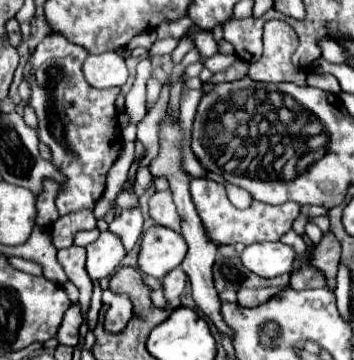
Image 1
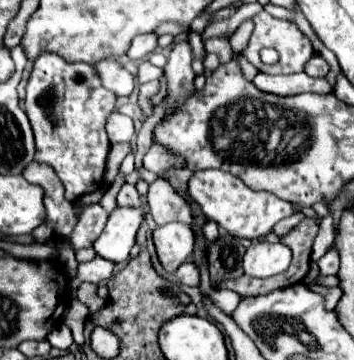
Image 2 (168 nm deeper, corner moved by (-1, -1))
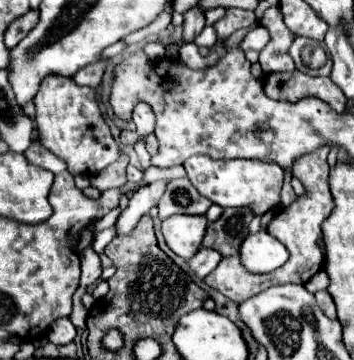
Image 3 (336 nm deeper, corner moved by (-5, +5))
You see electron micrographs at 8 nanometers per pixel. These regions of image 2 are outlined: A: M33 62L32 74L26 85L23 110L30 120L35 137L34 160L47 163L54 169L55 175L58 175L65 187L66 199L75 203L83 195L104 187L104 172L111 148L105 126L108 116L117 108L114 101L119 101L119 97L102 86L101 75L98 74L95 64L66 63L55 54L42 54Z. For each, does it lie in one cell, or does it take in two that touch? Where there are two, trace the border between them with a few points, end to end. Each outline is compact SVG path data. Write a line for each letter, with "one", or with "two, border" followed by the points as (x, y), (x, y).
A: one

